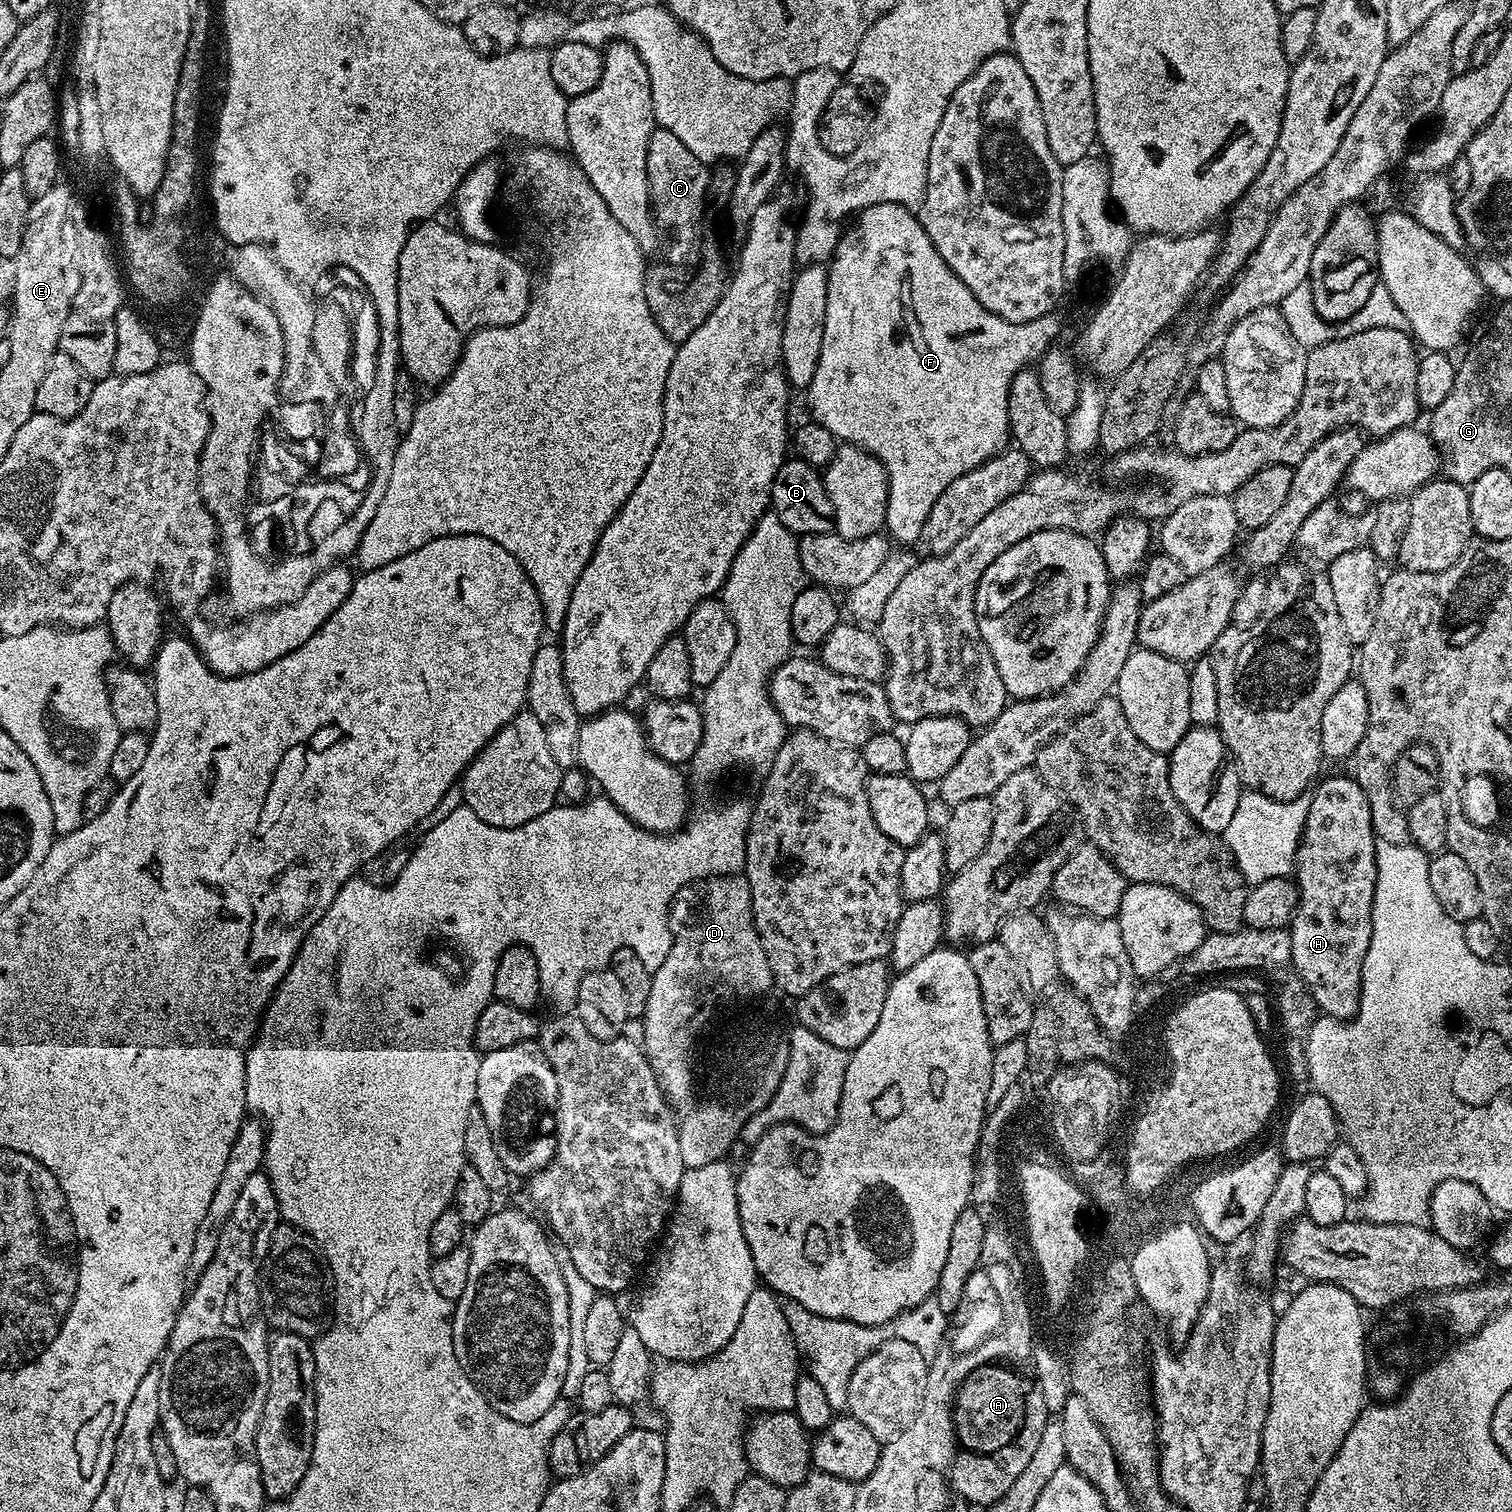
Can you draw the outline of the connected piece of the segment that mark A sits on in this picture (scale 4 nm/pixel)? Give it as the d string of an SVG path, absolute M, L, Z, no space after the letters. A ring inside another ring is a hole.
M985 1364L971 1371L959 1386L953 1404L957 1441L973 1455L996 1453L1010 1444L1024 1421L1024 1386L1010 1370Z

